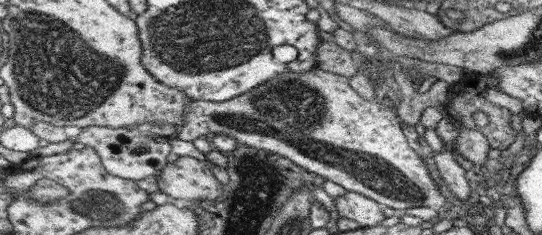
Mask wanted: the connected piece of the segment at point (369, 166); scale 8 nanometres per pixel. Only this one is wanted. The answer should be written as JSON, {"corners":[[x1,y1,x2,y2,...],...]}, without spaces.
{"corners":[[314,68,309,72,278,74,252,91,230,101,210,102,196,100,186,110,186,123,177,133,184,141,194,141,208,133,225,134,239,143,266,153,278,154,307,172,341,185,346,191,360,193,394,209,396,212,410,207,441,207,444,197,430,181,424,163,402,139,400,117,394,109,373,101,366,101,352,87,348,77,332,71]]}

